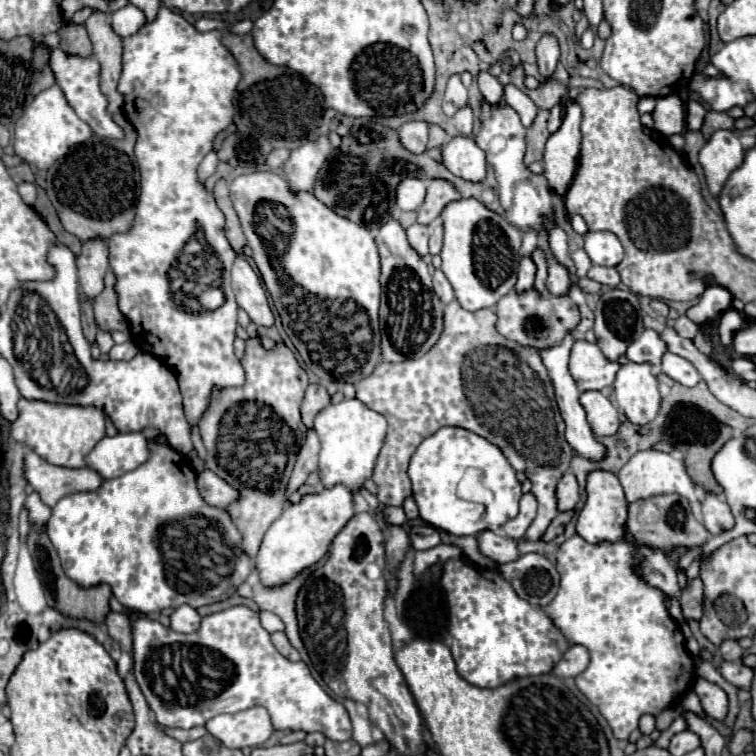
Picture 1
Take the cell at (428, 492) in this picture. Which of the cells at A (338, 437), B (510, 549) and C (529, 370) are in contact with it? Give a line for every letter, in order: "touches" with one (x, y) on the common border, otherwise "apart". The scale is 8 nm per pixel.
A: apart
B: touches (489, 530)
C: touches (462, 428)

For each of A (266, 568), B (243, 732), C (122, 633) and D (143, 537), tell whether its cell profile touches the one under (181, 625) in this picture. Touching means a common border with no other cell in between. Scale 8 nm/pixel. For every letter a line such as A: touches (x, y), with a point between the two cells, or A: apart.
A: apart
B: apart
C: apart
D: touches (184, 604)

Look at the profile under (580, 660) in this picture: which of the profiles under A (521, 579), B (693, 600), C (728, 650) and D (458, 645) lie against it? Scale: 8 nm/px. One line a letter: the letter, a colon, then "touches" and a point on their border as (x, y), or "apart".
A: apart
B: apart
C: apart
D: touches (561, 658)

